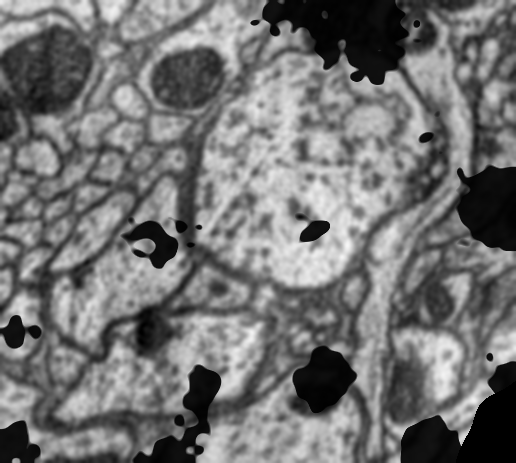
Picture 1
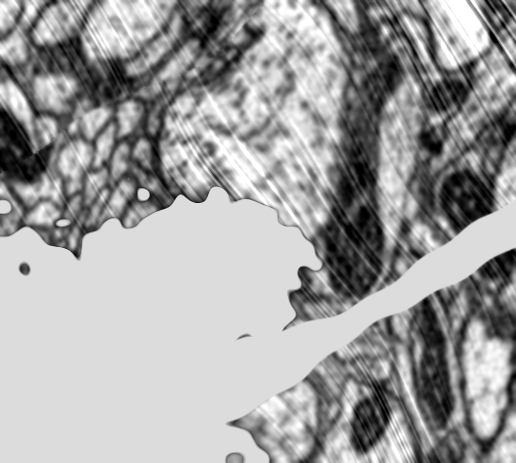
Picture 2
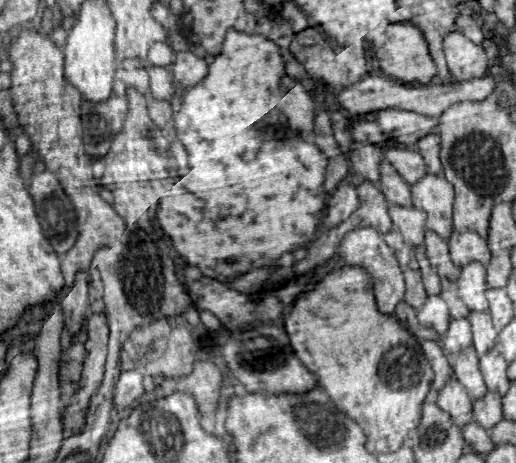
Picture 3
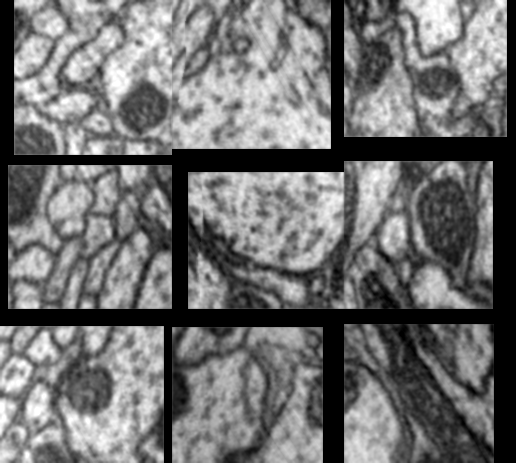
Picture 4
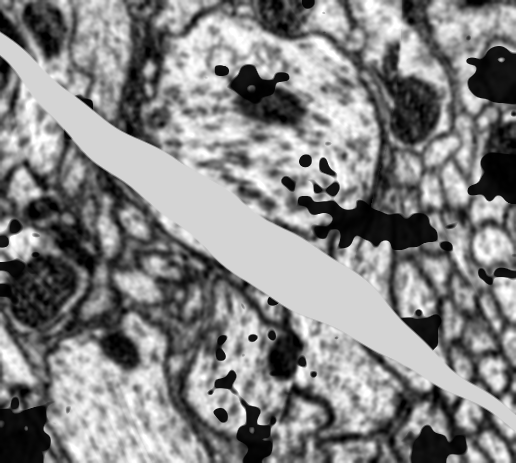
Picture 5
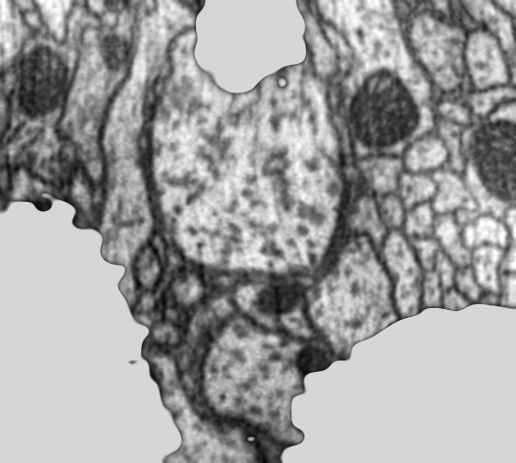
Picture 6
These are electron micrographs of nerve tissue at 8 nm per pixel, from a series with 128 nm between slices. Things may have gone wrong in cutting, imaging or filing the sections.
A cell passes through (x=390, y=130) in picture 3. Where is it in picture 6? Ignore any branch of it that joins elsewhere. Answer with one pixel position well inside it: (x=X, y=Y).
(x=481, y=104)

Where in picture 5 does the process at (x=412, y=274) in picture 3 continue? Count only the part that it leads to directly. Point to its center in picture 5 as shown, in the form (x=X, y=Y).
(x=452, y=320)

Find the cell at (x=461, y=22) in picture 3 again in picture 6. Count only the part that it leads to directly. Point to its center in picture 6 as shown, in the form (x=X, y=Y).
(x=438, y=1)

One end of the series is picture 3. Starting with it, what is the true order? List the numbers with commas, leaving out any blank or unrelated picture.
3, 2, 4, 6, 1, 5

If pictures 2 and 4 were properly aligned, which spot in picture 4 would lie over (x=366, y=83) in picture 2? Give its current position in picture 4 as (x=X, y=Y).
(x=354, y=95)

